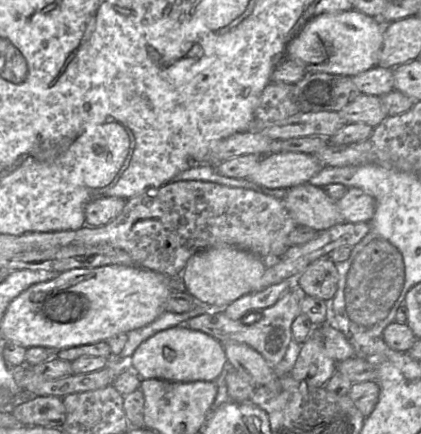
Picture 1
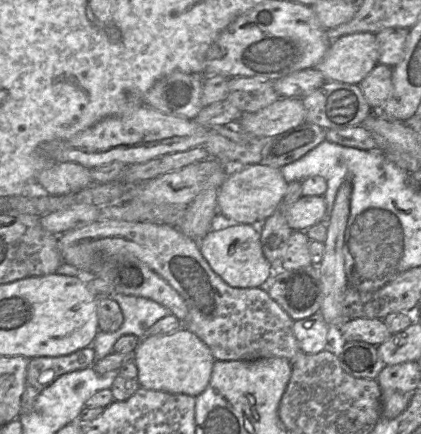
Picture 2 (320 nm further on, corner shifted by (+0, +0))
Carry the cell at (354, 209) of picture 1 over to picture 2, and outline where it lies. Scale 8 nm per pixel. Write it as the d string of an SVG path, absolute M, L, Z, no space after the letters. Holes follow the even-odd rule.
M301 196L286 210L286 219L293 231L306 231L324 221L326 202L323 196Z

